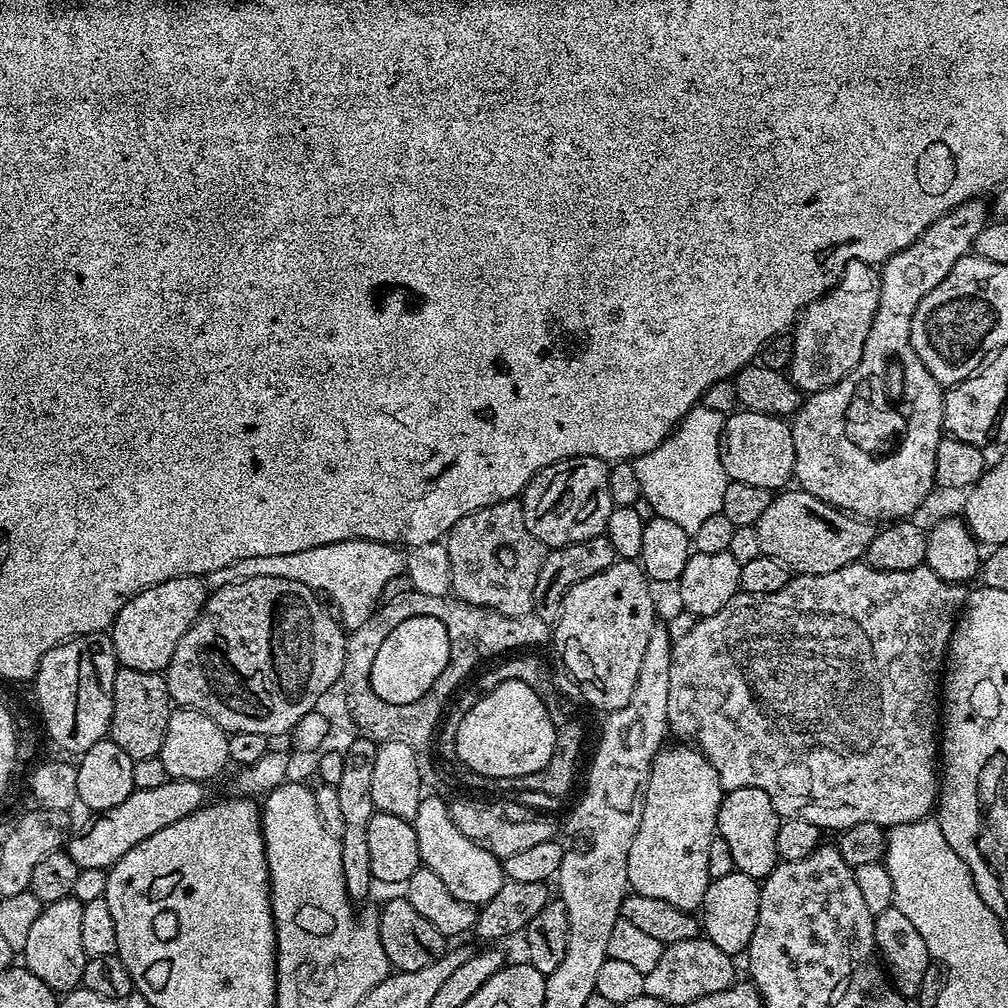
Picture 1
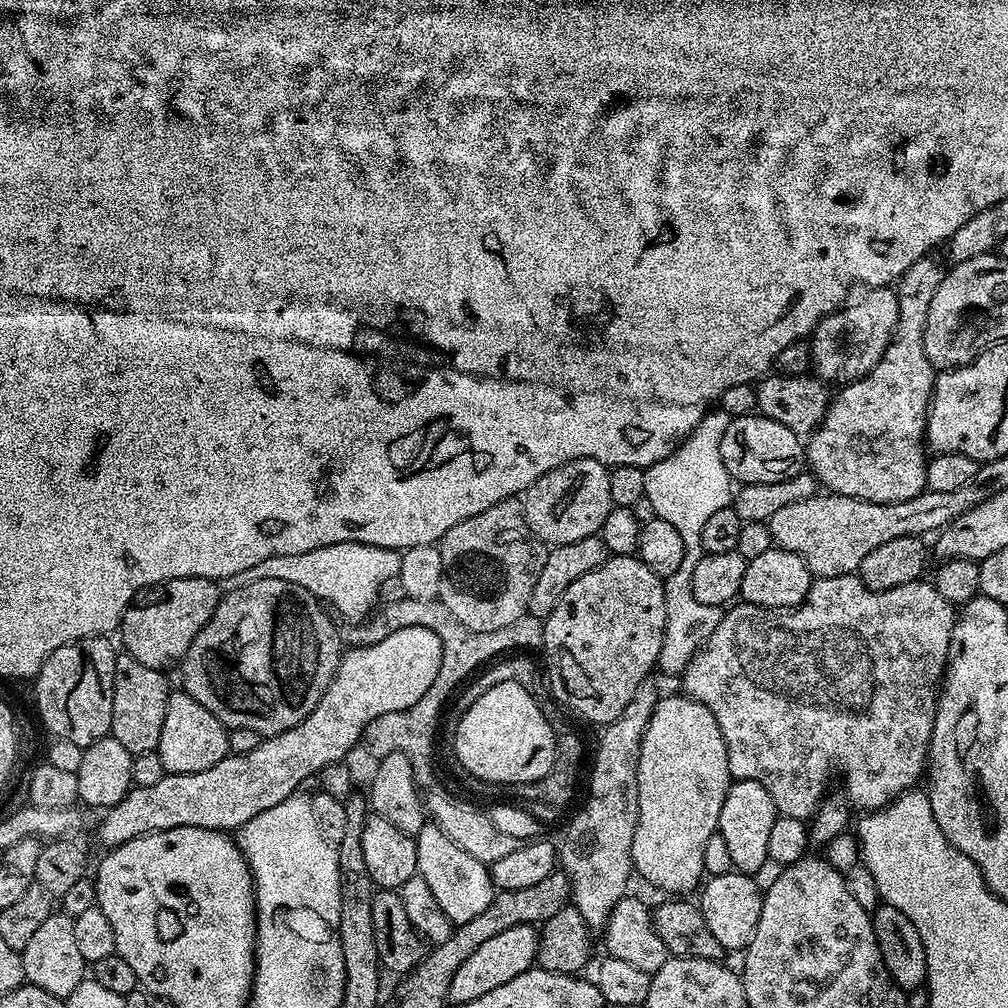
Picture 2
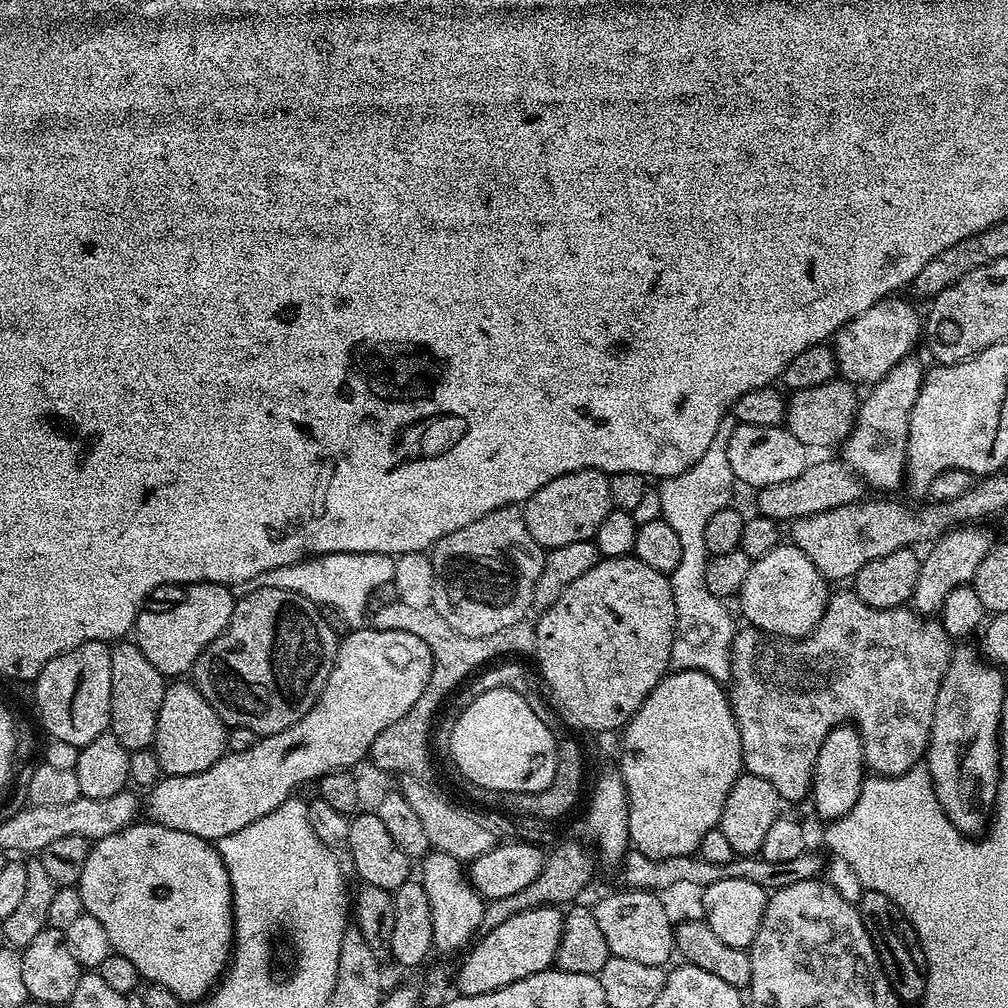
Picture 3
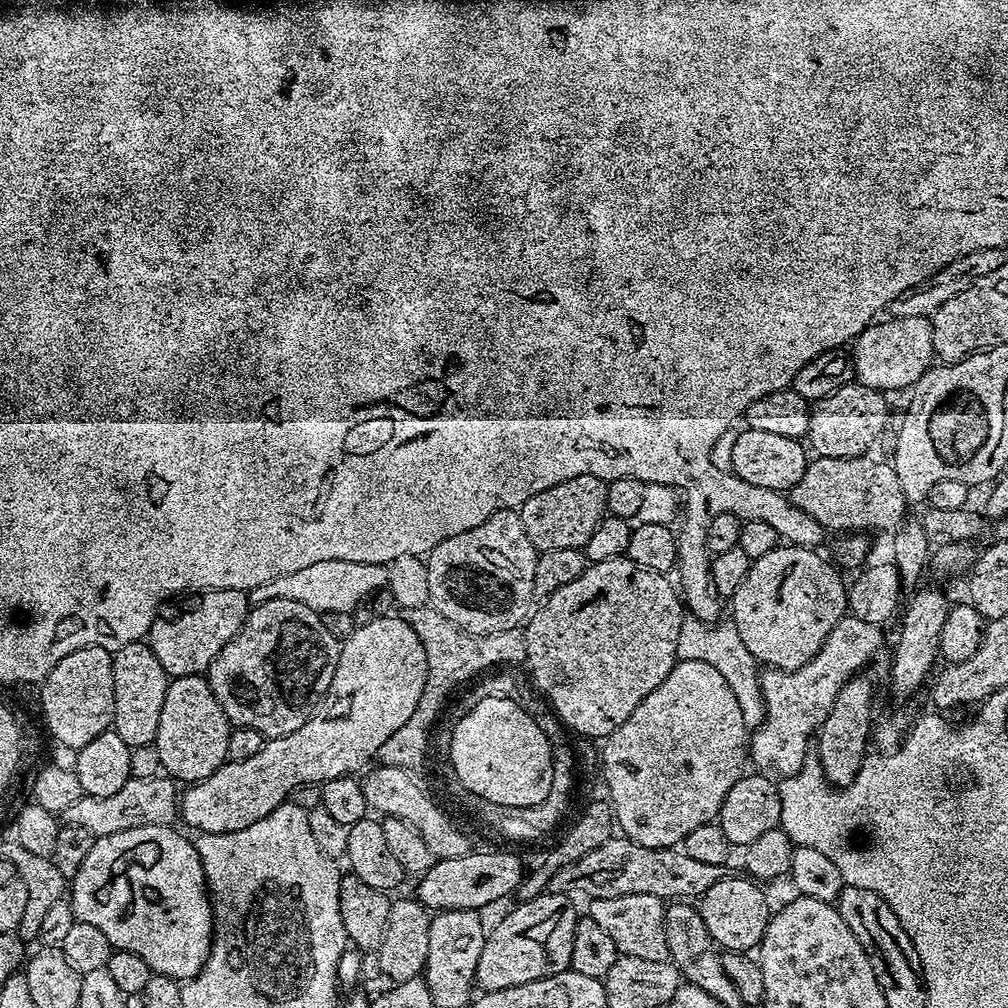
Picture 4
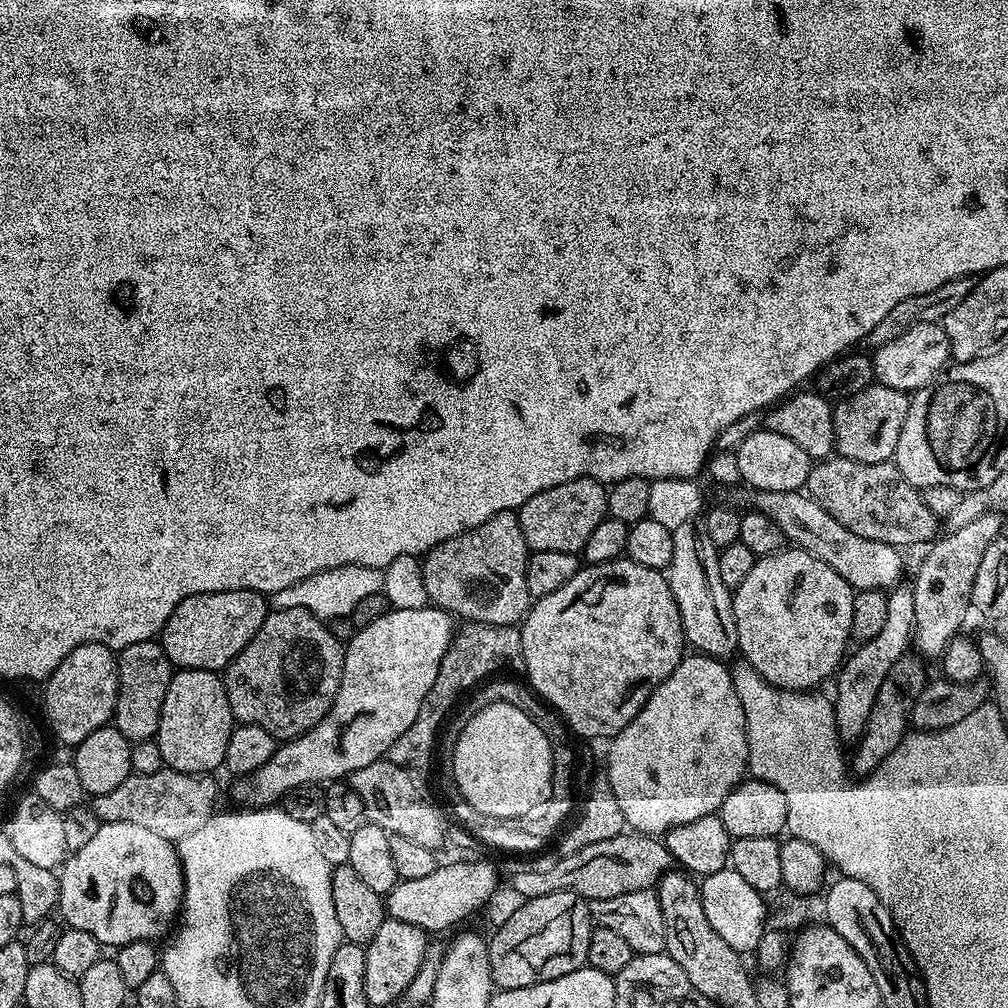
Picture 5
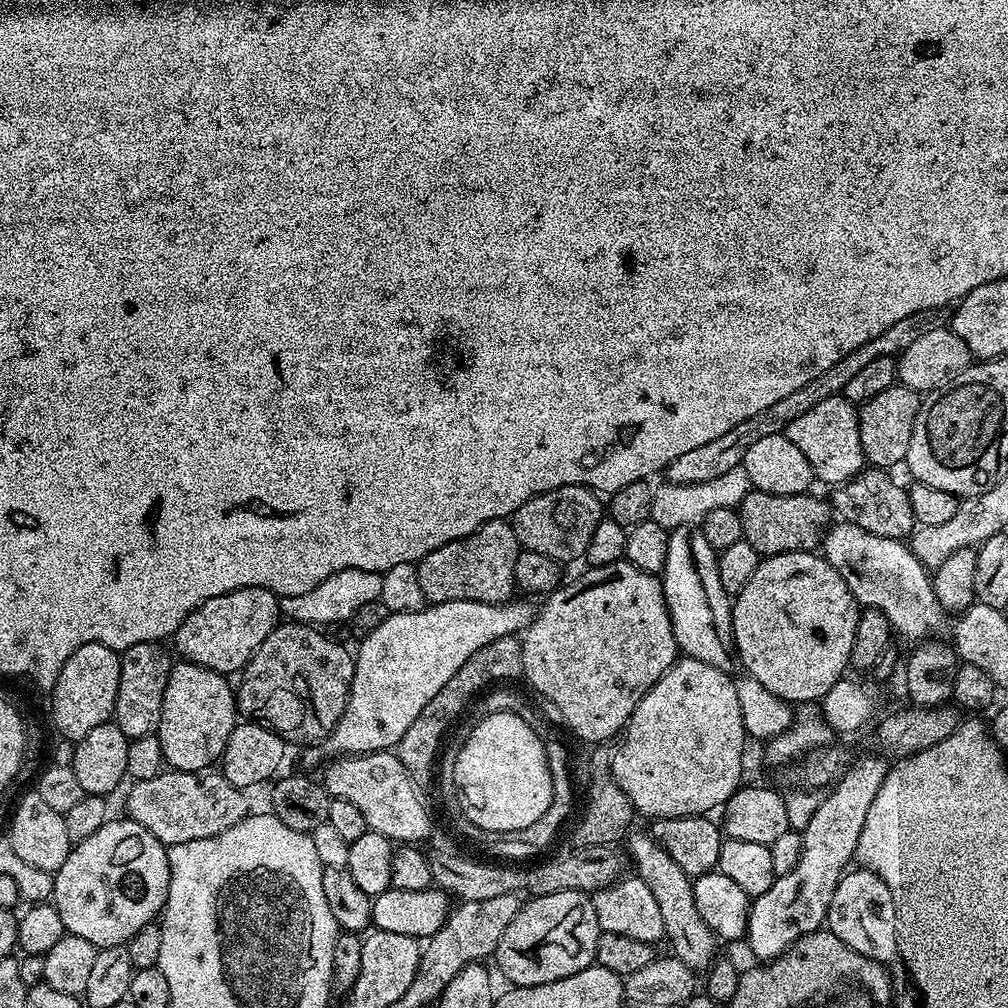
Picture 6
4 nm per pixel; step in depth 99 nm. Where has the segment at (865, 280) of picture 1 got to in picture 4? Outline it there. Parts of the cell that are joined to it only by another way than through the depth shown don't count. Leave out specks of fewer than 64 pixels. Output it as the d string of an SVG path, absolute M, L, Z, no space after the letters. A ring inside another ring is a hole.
M894 316L881 319L879 322L873 322L868 327L863 328L859 336L851 341L850 355L852 357L852 365L856 371L855 379L867 388L877 388L879 392L885 394L893 394L892 392L898 391L899 388L911 389L920 381L922 374L933 367L934 364L931 319L926 316L922 318Z

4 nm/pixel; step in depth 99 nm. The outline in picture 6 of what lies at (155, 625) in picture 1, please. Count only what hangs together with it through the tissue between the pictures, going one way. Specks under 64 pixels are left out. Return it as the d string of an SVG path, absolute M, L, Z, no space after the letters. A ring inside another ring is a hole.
M239 588L218 598L210 598L205 604L199 604L176 631L174 643L177 650L184 655L181 657L189 664L201 664L204 668L221 674L239 673L248 665L258 646L266 642L268 635L276 629L281 620L282 604L276 593L265 588Z

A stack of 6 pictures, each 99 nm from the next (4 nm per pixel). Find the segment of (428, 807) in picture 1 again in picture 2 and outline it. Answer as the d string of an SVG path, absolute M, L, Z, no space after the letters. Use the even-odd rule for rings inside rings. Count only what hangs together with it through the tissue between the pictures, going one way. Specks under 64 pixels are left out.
M425 822L422 830L414 837L418 862L416 871L430 886L430 894L434 894L434 902L442 906L442 914L453 926L470 922L470 918L478 918L486 906L490 906L494 895L492 873L489 865L478 862L478 858L466 854L458 842L450 842L445 832L431 822Z

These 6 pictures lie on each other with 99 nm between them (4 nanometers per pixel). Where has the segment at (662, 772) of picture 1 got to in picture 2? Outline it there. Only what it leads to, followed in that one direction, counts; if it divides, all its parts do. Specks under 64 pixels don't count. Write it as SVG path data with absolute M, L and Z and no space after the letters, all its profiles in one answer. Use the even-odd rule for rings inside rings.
M683 694L657 699L638 758L638 826L632 843L634 871L667 894L688 894L692 887L695 889L701 883L700 876L705 875L702 853L706 838L720 827L722 802L726 802L728 787L733 782L732 771L728 769L728 747L712 711Z

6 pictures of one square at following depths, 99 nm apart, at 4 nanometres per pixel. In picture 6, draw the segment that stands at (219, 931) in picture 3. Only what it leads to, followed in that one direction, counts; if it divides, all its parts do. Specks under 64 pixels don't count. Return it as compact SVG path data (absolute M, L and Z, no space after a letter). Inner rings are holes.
M127 818L109 819L108 823L102 826L102 830L97 830L95 834L90 834L90 838L86 838L81 844L72 844L71 852L62 863L60 869L54 873L54 890L52 891L51 903L55 905L65 933L69 936L77 936L78 938L86 938L86 942L90 942L97 948L119 948L127 945L130 938L134 938L134 934L138 934L138 930L142 930L142 926L153 923L163 913L164 903L168 897L170 890L170 866L168 865L168 848L161 844L158 838L154 838L154 834L150 834L150 830L146 830L146 826L142 826L138 822Z

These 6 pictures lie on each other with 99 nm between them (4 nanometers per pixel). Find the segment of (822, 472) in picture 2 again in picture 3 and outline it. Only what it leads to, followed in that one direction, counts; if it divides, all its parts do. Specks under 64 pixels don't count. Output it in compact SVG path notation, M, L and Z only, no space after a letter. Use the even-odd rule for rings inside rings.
M916 358L898 362L890 374L886 374L877 384L871 385L872 392L861 399L856 412L856 424L844 439L842 459L869 489L881 488L888 494L891 488L905 483L908 466L908 431L910 414L924 384L925 369L920 368Z

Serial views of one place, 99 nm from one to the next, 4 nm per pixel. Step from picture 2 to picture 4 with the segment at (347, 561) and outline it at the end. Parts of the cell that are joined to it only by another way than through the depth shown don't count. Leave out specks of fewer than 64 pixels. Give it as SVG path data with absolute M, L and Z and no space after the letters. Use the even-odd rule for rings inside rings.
M314 562L314 566L306 566L306 570L298 570L294 574L279 576L271 585L272 596L281 596L294 602L302 602L302 606L310 606L310 610L321 614L328 612L355 613L360 603L378 589L388 583L388 570L385 565L370 562Z

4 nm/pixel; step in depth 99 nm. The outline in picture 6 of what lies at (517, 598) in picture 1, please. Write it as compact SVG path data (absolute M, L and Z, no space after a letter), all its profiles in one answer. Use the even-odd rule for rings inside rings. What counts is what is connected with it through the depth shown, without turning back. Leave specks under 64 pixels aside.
M507 519L491 520L478 530L438 546L416 564L418 582L429 605L455 600L469 600L483 604L507 604L517 591L514 562L518 562L520 543Z

